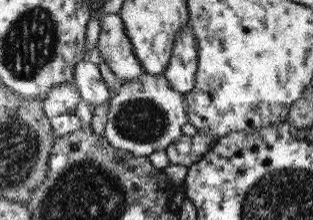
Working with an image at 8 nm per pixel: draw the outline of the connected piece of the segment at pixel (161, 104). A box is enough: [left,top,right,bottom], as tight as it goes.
[103,72,189,157]

